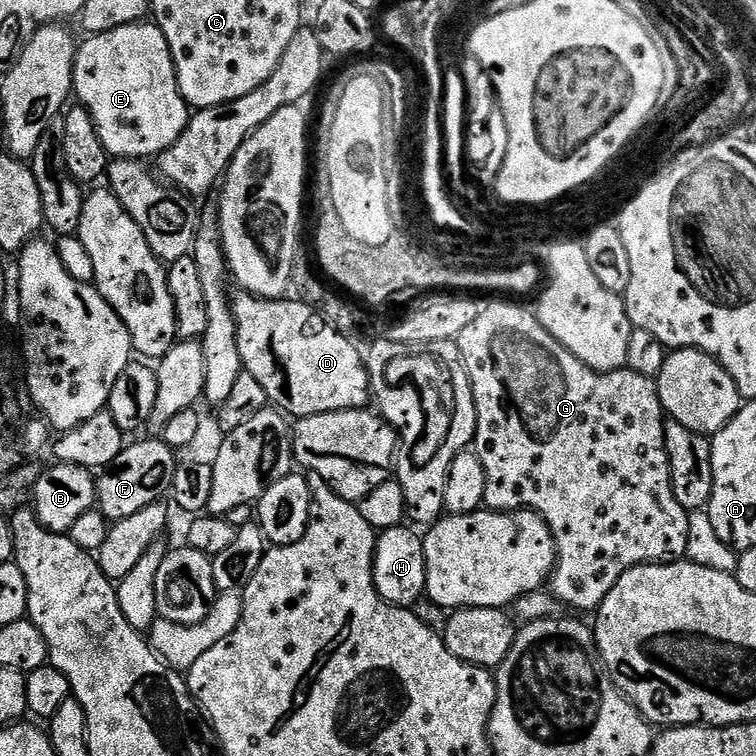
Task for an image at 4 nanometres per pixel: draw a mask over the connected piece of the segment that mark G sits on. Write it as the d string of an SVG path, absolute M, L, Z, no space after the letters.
M485 303L480 309L478 318L474 318L474 322L470 322L470 326L466 326L466 330L462 330L462 334L455 339L456 345L460 348L460 356L464 359L466 366L466 374L470 378L470 386L472 387L472 397L474 398L474 406L476 407L476 439L474 441L474 451L476 457L482 462L482 467L486 470L486 494L484 495L485 505L493 512L519 512L527 510L536 512L546 521L548 529L552 531L552 537L556 543L556 566L552 570L550 577L550 589L568 608L577 608L580 612L595 613L601 602L606 598L606 594L610 594L610 590L614 590L614 582L618 582L618 578L622 578L622 574L626 574L626 570L637 568L639 564L670 564L673 562L683 561L686 557L686 526L688 525L689 512L680 505L678 498L674 498L674 490L672 489L672 479L670 478L670 462L668 455L664 449L664 421L666 413L660 395L656 389L656 381L653 377L643 376L642 374L634 374L628 367L619 368L613 372L596 372L590 366L586 366L578 358L574 358L574 354L570 354L570 350L566 350L548 331L541 326L539 320L531 311L528 312L524 308L519 308L516 304L487 304Z

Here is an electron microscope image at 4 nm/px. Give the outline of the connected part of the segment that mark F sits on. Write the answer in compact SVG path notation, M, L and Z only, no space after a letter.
M147 439L137 444L129 443L118 454L118 458L114 458L114 462L110 462L96 476L98 511L110 522L130 518L130 514L138 514L138 510L146 510L146 506L161 503L172 491L177 453L163 439Z

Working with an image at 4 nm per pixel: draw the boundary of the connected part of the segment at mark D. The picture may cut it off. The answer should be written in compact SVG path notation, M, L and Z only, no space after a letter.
M237 291L231 297L232 313L238 326L238 354L242 354L244 371L258 378L269 401L292 418L317 416L323 412L344 412L347 408L364 408L370 400L368 365L353 341L342 338L310 306L295 298L263 300L250 292Z

